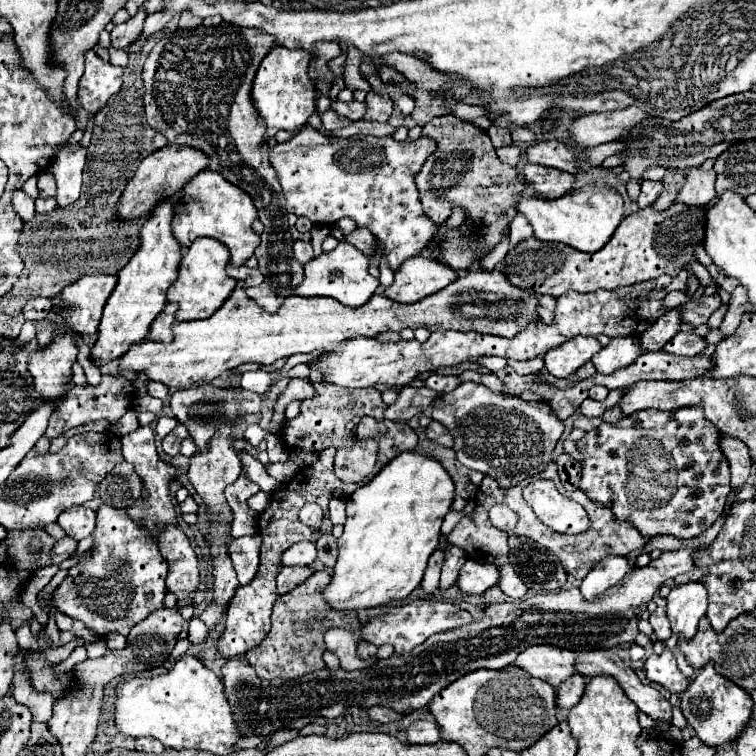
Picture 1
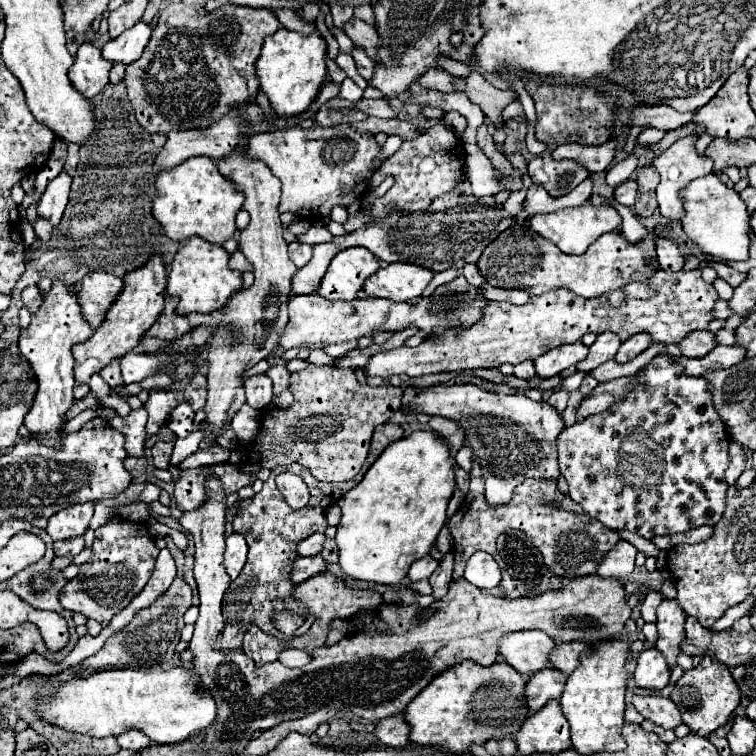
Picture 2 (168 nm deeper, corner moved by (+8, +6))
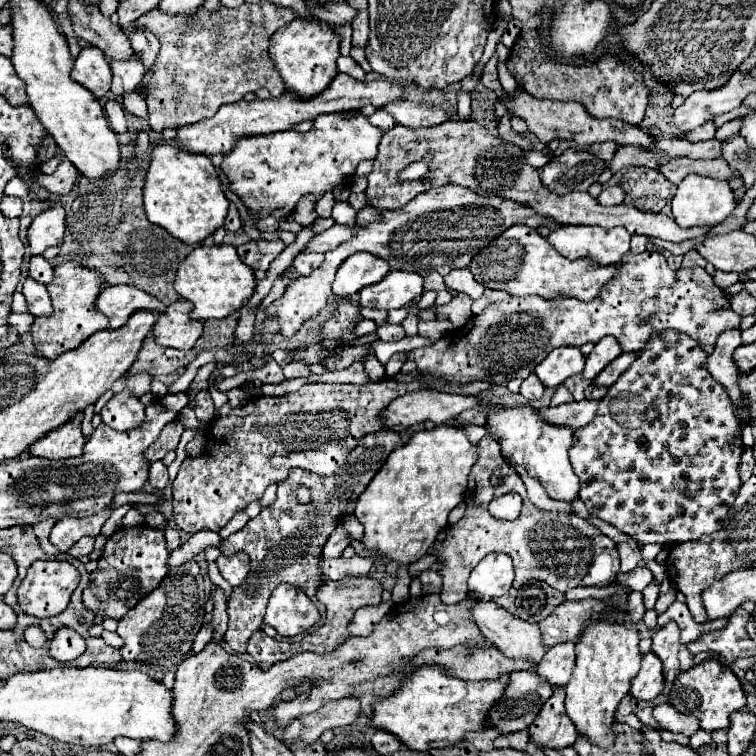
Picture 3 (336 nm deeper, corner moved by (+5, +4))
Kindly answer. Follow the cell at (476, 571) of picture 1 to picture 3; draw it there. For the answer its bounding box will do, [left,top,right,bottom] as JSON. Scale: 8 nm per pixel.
[469,552,513,600]

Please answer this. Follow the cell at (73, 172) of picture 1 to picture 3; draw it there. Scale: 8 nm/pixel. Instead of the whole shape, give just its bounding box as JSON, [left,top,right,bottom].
[27,202,65,256]

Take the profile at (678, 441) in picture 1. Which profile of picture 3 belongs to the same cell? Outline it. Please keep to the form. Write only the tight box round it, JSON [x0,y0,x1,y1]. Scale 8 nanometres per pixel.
[569,330,743,546]

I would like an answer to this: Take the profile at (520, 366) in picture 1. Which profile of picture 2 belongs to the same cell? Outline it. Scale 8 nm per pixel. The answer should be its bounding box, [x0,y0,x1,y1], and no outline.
[514,360,536,378]

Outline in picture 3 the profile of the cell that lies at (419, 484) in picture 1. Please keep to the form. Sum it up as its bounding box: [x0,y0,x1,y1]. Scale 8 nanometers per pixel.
[355,424,477,574]

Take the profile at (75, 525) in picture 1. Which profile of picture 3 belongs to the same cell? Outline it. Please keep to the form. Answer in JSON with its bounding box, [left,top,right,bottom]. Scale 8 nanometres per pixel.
[51,508,111,552]

